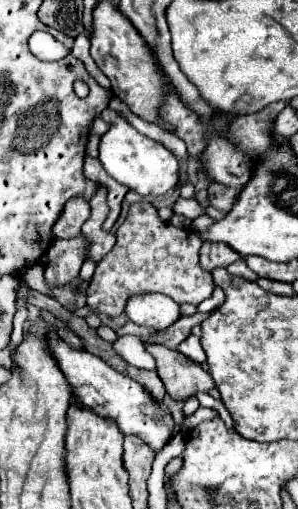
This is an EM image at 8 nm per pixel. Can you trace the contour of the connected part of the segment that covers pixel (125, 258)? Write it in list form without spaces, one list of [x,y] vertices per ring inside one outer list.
[[[136,202],[132,204],[124,224],[116,230],[116,246],[96,264],[96,272],[90,280],[90,286],[86,290],[86,304],[92,312],[118,316],[124,312],[126,300],[134,294],[142,292],[162,292],[166,296],[172,296],[176,304],[200,304],[206,300],[214,290],[214,280],[210,272],[204,272],[198,262],[198,250],[203,241],[197,232],[186,232],[184,228],[176,228],[170,222],[160,220],[158,210],[150,202]]]

